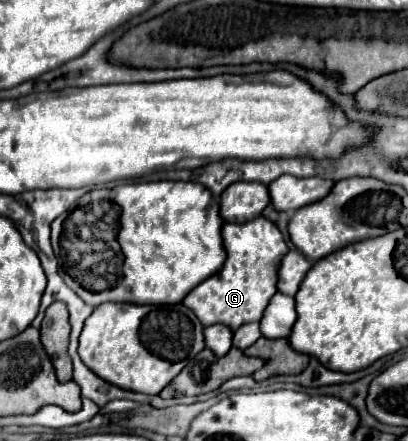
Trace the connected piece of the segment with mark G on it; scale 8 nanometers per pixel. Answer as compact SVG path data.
M257 217L249 223L225 223L221 233L227 251L223 269L199 283L183 299L183 305L189 307L205 327L223 323L235 331L243 323L261 319L269 299L277 293L277 267L289 249L283 233L265 217Z

